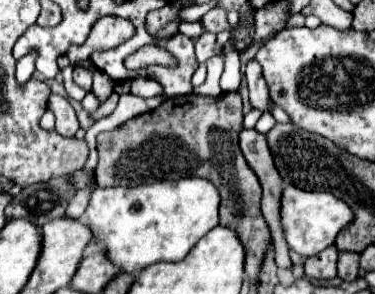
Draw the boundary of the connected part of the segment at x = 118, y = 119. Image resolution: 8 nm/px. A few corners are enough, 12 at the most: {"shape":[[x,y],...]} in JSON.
{"shape":[[122,94],[115,112],[87,131],[91,157],[85,169],[93,177],[97,163],[95,137],[137,115],[157,108],[164,96]]}

